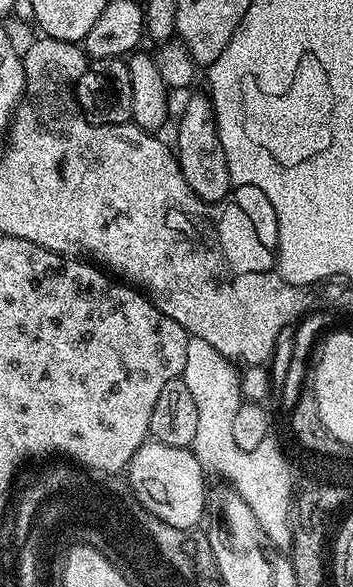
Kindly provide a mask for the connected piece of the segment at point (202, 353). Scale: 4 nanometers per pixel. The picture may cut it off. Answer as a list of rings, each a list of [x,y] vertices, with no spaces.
[[[190,339],[183,379],[199,409],[199,427],[195,429],[191,450],[206,473],[222,476],[229,483],[228,487],[237,492],[251,510],[265,540],[274,549],[285,550],[292,545],[294,533],[288,508],[289,473],[281,465],[281,450],[273,448],[272,439],[259,442],[259,446],[249,452],[235,442],[235,414],[239,414],[239,406],[243,403],[243,376],[240,371],[237,373],[237,368],[238,365],[211,346],[211,342]]]

